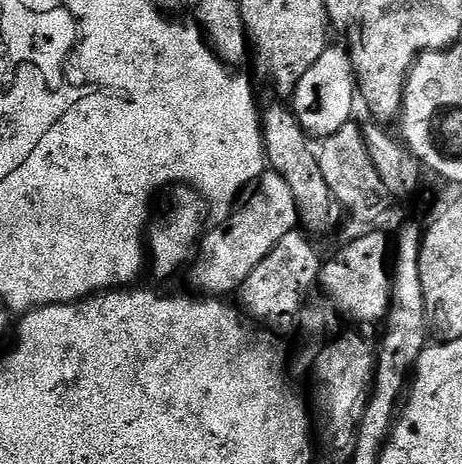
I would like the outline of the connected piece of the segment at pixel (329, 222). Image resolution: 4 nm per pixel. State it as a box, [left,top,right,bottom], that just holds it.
[262,104,346,229]

